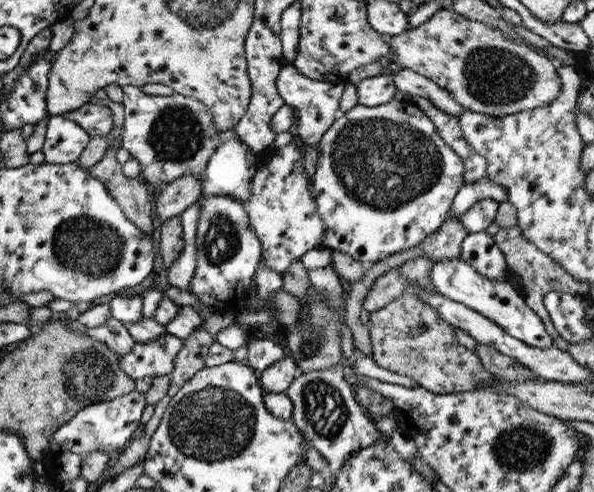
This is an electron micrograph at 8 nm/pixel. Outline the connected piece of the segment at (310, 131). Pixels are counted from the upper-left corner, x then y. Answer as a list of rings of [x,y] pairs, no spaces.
[[[285,62],[276,77],[276,90],[285,104],[291,106],[295,114],[295,122],[292,133],[303,149],[313,148],[313,144],[319,143],[325,130],[335,121],[339,115],[339,96],[343,91],[343,84],[329,83],[306,78],[299,74],[293,64]]]

